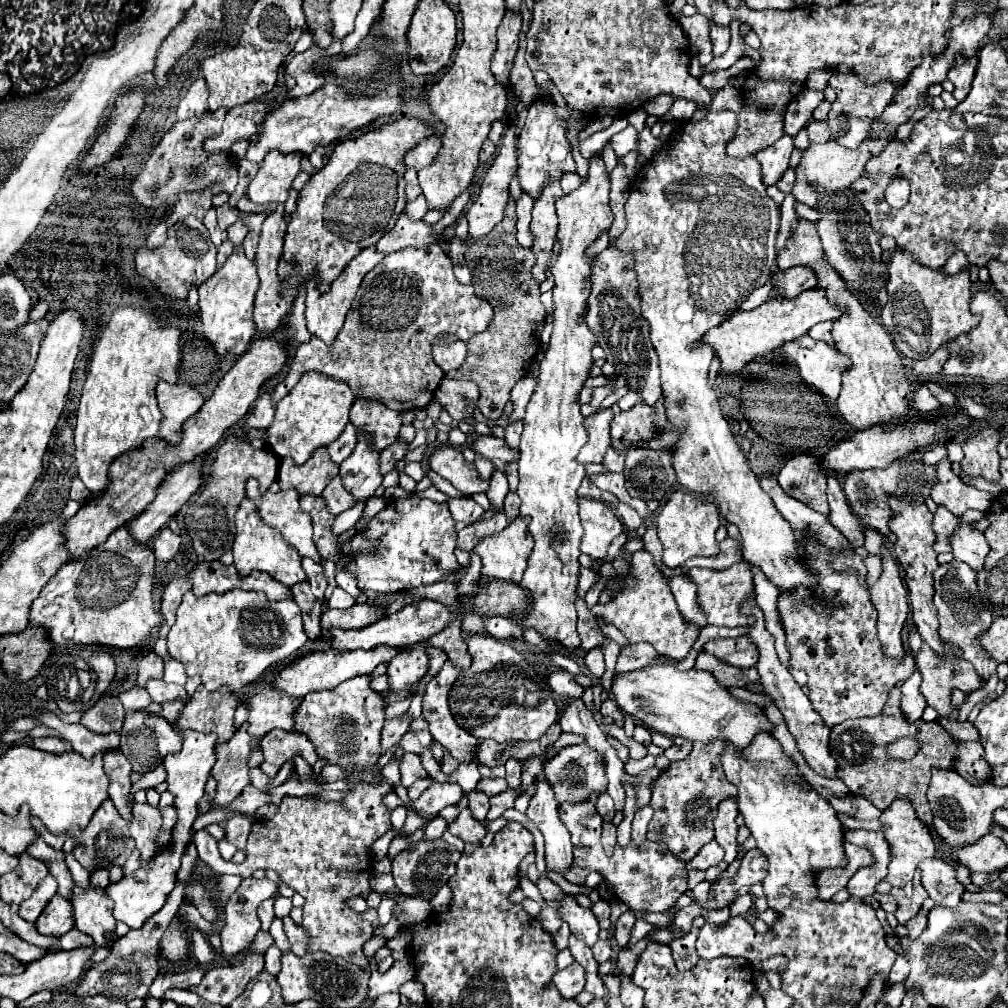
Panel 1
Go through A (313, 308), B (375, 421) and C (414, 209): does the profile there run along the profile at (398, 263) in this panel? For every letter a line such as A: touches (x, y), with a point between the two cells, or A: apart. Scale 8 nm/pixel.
A: touches (349, 309)
B: touches (380, 403)
C: apart

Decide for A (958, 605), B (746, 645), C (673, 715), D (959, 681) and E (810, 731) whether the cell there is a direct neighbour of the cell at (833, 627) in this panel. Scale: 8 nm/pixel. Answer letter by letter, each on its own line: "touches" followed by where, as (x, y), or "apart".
A: apart
B: apart
C: apart
D: touches (913, 656)
E: touches (817, 713)

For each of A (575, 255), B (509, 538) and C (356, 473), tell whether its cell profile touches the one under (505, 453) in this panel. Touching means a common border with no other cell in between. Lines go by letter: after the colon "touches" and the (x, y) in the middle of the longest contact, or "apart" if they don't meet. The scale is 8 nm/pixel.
A: touches (519, 454)
B: apart
C: apart

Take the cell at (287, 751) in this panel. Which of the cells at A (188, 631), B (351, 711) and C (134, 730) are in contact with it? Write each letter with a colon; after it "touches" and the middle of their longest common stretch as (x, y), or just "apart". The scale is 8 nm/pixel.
A: apart
B: touches (309, 740)
C: apart

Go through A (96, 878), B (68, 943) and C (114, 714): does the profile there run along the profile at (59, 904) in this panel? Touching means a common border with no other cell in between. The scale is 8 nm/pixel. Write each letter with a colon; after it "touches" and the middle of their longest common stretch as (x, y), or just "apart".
A: apart
B: touches (66, 932)
C: apart

